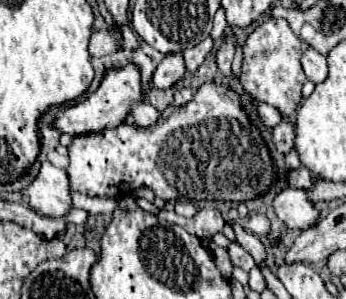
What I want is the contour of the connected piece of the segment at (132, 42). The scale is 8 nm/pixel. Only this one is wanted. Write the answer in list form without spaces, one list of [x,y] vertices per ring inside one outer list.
[[[122,25],[120,30],[122,31],[123,37],[122,46],[130,50],[136,49],[138,47],[139,41],[137,35],[135,34],[134,36],[133,29],[129,25]]]

